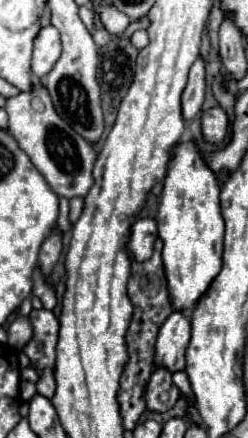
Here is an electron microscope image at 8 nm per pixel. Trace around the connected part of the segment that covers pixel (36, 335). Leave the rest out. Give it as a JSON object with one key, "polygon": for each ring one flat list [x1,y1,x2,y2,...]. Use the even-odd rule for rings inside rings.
{"polygon":[[42,308,42,310,32,310,30,324,34,332,30,342,22,348,22,352,30,358,32,366,40,374,40,380,36,382,38,394,52,400,56,392,52,368,56,362,56,342,60,332,60,320,56,318,54,312]]}

